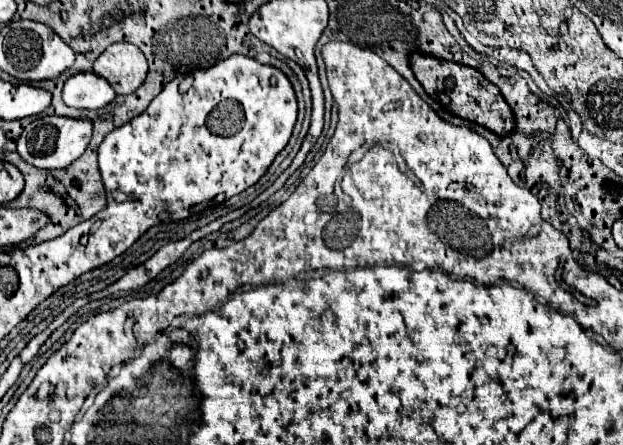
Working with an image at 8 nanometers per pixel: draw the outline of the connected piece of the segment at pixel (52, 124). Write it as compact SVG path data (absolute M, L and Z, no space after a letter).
M38 116L30 122L20 140L18 140L18 154L32 166L52 170L52 168L66 168L76 158L80 158L92 138L92 120L88 118L68 118L68 116Z

